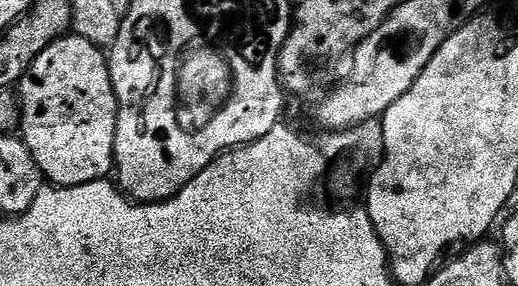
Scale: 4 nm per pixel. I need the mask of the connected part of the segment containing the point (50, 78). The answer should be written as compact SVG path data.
M65 36L50 44L18 83L22 104L20 134L30 156L53 186L77 186L107 179L114 170L116 139L116 93L108 71L108 58L101 47L79 36Z

